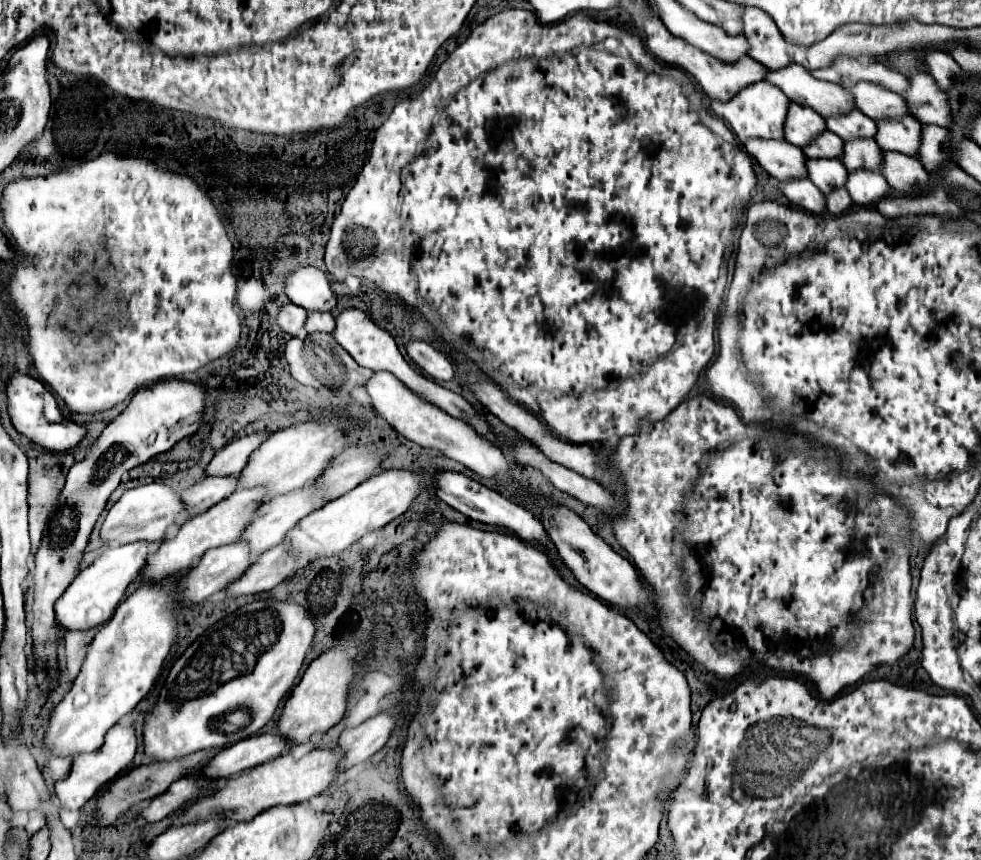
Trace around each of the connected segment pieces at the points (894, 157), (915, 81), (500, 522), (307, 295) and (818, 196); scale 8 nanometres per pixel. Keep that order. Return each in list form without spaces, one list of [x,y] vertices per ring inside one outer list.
[[[890,151],[884,153],[884,165],[880,173],[898,193],[912,193],[916,189],[924,189],[930,181],[928,171],[922,167],[922,163],[918,163],[918,159]]]
[[[916,73],[910,77],[910,89],[906,91],[904,99],[920,123],[938,123],[940,127],[950,127],[952,109],[948,95],[934,83],[930,73]]]
[[[438,471],[434,475],[434,483],[432,487],[436,489],[436,497],[442,499],[446,505],[454,507],[456,511],[460,511],[462,515],[466,515],[472,521],[480,521],[480,523],[488,523],[488,525],[498,525],[498,527],[506,527],[512,533],[516,533],[520,539],[524,541],[538,541],[540,545],[544,545],[548,551],[556,553],[554,543],[550,541],[550,537],[546,535],[542,523],[538,519],[534,519],[534,515],[530,511],[526,511],[524,507],[510,503],[510,499],[502,497],[498,491],[458,473],[458,471]]]
[[[302,267],[286,279],[286,295],[294,305],[308,311],[332,311],[336,295],[330,289],[326,273],[316,267]]]
[[[810,179],[786,181],[780,183],[780,189],[794,205],[804,207],[804,211],[812,215],[826,213],[826,197],[822,191],[818,191],[818,187],[814,187],[814,183],[810,183]]]

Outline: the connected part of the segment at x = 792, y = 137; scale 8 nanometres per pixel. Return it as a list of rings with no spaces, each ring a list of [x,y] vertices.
[[[792,103],[786,117],[786,141],[790,141],[796,147],[806,147],[814,135],[820,135],[826,129],[826,123],[822,123],[822,115],[818,115],[810,107],[802,107]]]

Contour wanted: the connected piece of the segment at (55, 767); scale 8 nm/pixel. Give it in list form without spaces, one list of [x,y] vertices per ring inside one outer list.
[[[52,757],[50,759],[50,763],[48,763],[50,777],[46,779],[46,785],[50,791],[54,789],[54,783],[58,779],[64,779],[70,773],[70,765],[72,765],[72,757]]]

